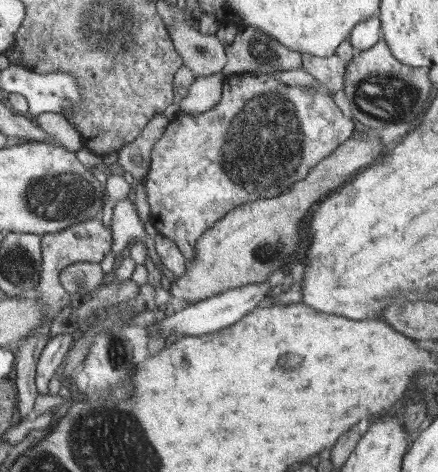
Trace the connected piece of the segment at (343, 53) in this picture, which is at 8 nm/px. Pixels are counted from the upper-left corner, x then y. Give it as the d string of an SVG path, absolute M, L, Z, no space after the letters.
M346 39L340 46L337 46L336 52L328 58L304 53L301 55L302 68L327 90L336 93L343 89L345 70L353 56L352 43Z

